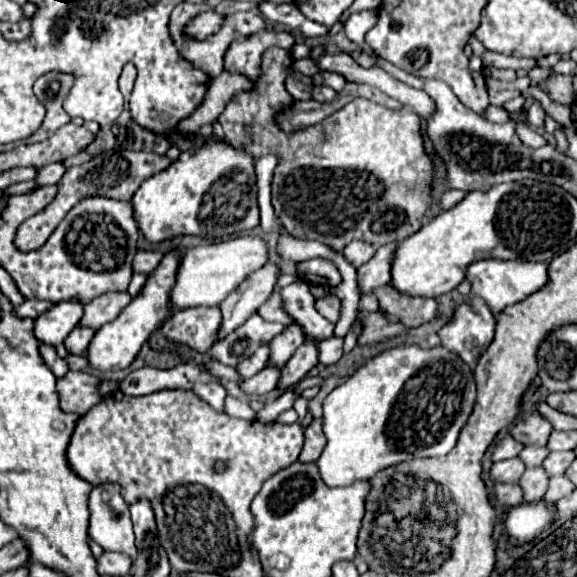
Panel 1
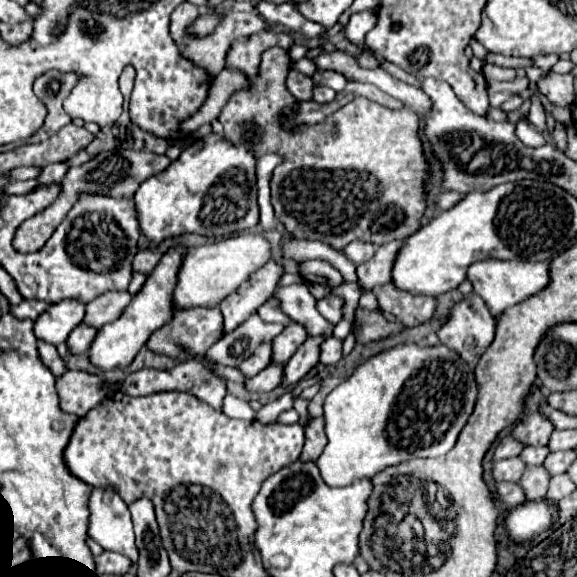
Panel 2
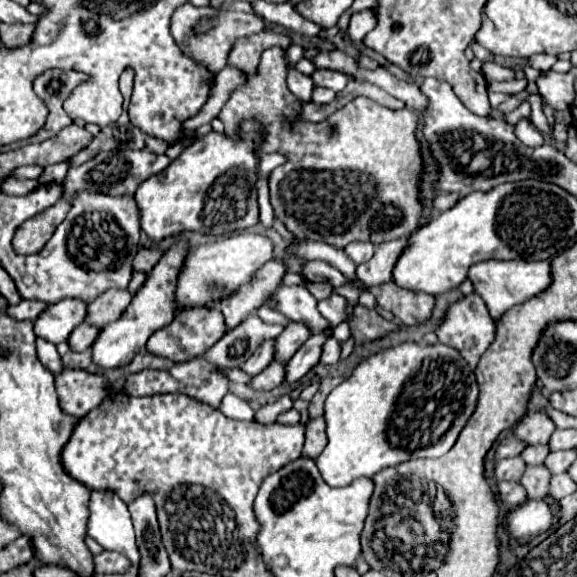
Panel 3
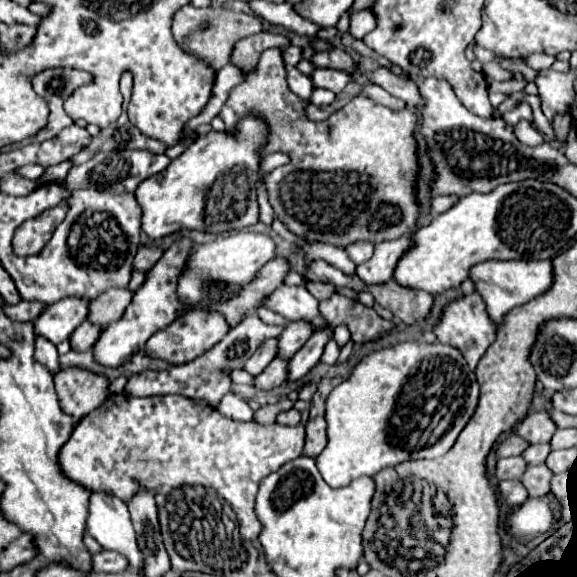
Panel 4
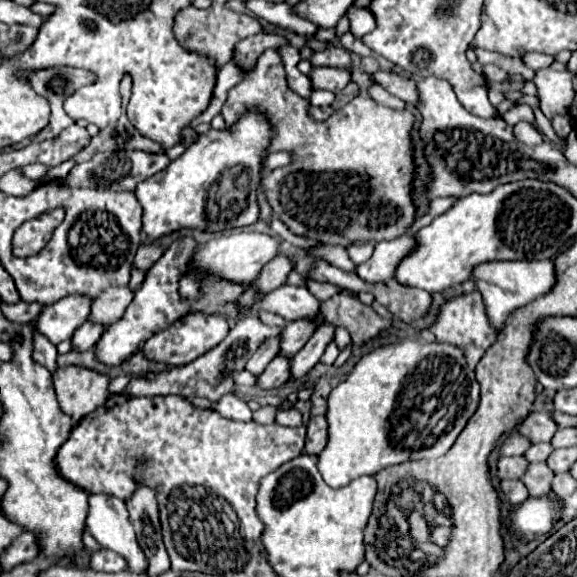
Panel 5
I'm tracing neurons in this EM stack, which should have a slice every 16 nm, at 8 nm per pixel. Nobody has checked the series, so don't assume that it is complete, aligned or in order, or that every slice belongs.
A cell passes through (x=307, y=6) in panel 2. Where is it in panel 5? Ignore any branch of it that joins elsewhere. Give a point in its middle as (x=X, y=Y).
(x=325, y=9)

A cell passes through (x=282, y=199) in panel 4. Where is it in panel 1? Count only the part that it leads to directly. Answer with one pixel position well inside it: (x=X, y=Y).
(x=362, y=175)

